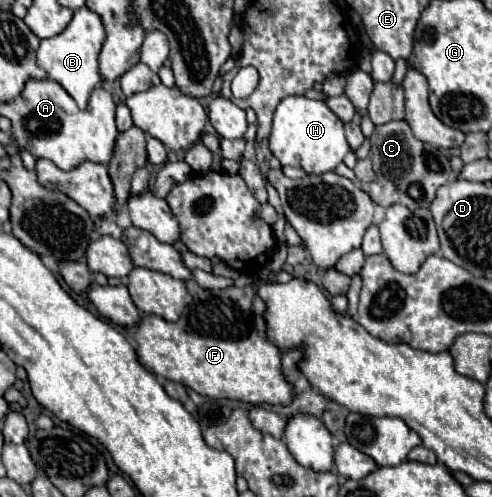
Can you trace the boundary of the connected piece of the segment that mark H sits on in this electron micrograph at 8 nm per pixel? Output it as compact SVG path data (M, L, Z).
M287 96L279 102L273 116L273 128L269 136L269 146L273 156L279 158L281 166L303 168L309 174L323 174L335 170L349 152L343 122L331 112L323 100L313 100L307 96Z

